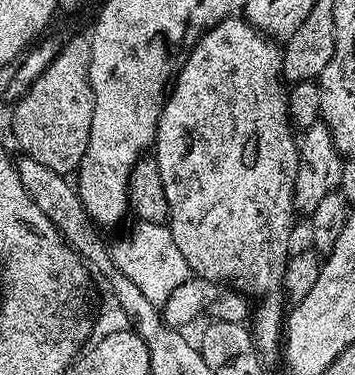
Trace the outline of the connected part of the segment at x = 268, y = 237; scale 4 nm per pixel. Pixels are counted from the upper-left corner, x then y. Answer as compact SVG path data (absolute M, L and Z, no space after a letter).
M234 16L225 18L219 24L215 24L209 31L202 36L194 46L190 46L185 63L175 75L175 81L168 91L165 105L161 107L161 119L157 125L157 141L155 143L155 159L158 164L159 172L162 174L163 189L167 196L169 205L169 218L167 225L171 233L174 234L175 242L183 252L183 257L187 260L192 273L199 278L205 278L209 282L224 284L224 282L234 282L238 291L246 295L266 294L267 297L261 303L256 304L251 314L251 333L253 343L257 353L262 359L278 357L279 351L283 346L283 331L287 323L287 306L280 302L283 298L282 282L284 280L285 261L289 246L289 233L293 230L293 181L299 168L301 159L301 147L299 138L293 135L295 126L289 115L289 99L286 87L279 77L281 73L282 47L274 39L256 30L250 22L246 22L244 17Z

